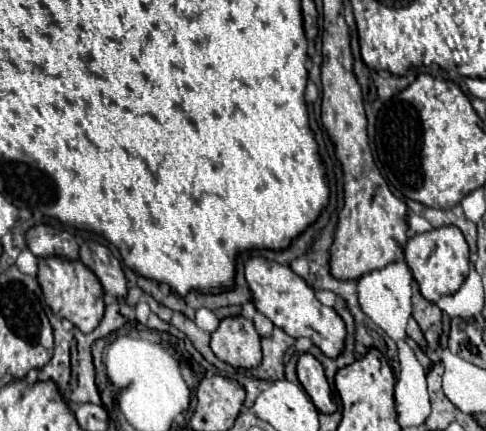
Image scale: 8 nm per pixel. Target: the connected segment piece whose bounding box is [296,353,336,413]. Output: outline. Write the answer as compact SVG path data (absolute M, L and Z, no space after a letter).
M304 353L298 359L296 371L298 371L298 379L300 379L302 387L306 389L312 403L318 407L318 411L334 413L336 403L332 399L332 391L330 391L330 385L326 381L322 363L316 357L312 357L310 353Z

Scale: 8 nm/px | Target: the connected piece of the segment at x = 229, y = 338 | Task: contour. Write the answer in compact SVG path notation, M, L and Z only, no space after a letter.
M244 317L224 319L212 333L210 349L220 361L236 369L254 369L262 361L260 335L256 333L252 321Z

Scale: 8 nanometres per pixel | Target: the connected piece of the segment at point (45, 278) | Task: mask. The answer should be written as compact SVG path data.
M62 257L40 259L38 283L42 289L44 301L54 311L54 315L68 319L82 333L90 333L98 327L100 319L104 317L104 291L96 275L82 261L70 261Z

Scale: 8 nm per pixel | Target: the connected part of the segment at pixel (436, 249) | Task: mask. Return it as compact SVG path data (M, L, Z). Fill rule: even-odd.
M438 227L428 233L414 235L412 239L408 239L408 243L404 247L406 263L420 287L420 293L430 303L438 303L440 297L456 293L460 289L462 281L466 279L466 273L470 271L468 255L470 255L470 251L468 251L466 239L462 235L462 231L454 229L454 227Z

